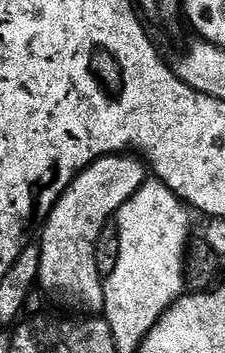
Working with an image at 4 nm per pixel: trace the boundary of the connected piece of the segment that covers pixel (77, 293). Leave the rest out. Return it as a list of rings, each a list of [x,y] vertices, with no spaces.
[[[130,154],[101,156],[74,177],[69,188],[57,197],[58,205],[51,210],[46,229],[40,237],[42,260],[39,262],[37,283],[42,284],[44,291],[59,296],[74,308],[83,308],[86,311],[83,313],[98,314],[103,311],[104,276],[102,272],[98,273],[94,251],[98,248],[106,219],[110,220],[118,213],[147,179],[147,165]]]

